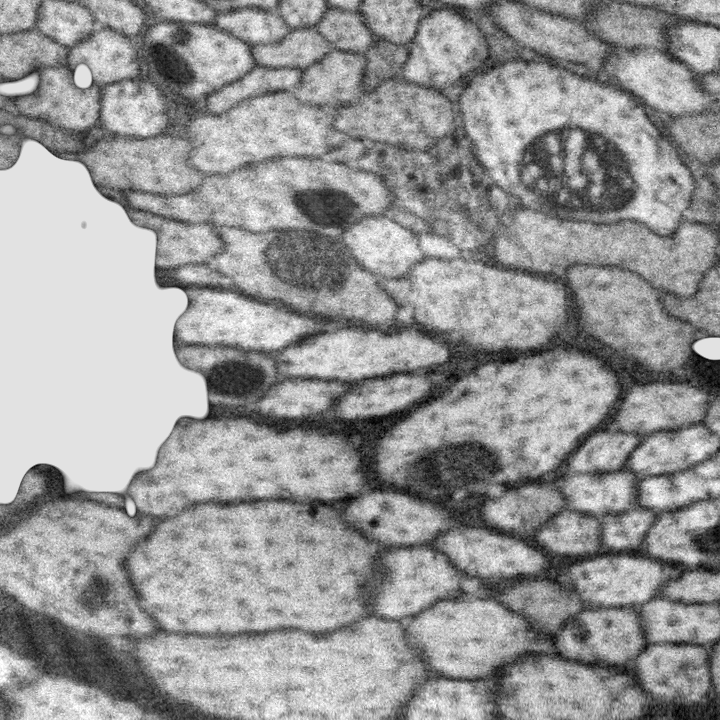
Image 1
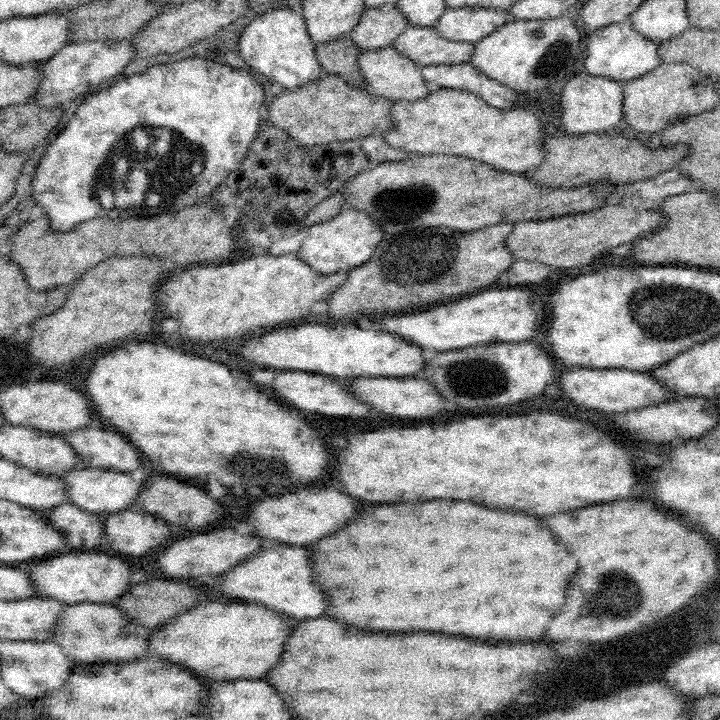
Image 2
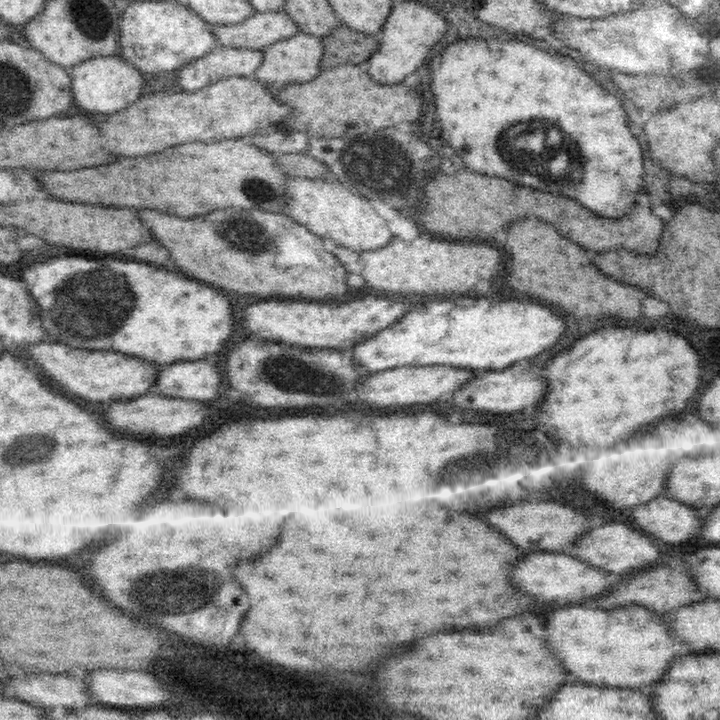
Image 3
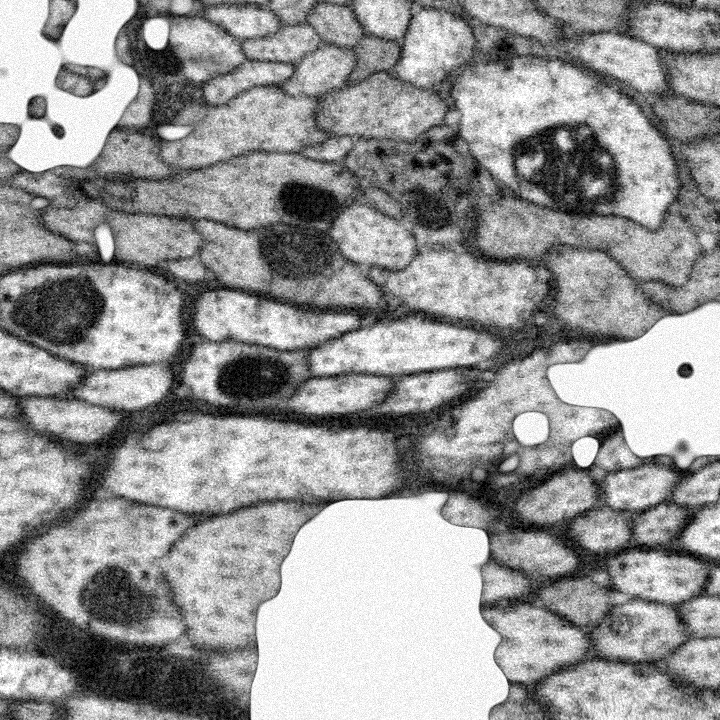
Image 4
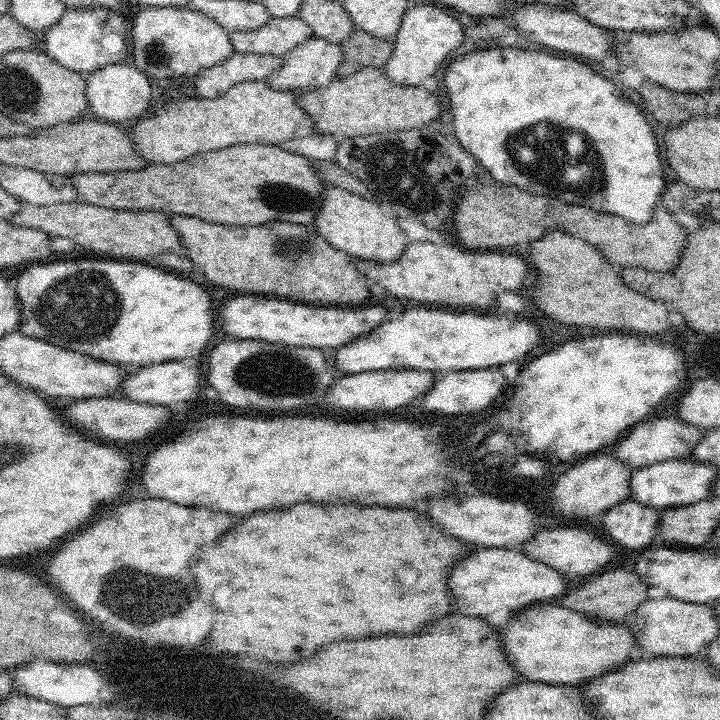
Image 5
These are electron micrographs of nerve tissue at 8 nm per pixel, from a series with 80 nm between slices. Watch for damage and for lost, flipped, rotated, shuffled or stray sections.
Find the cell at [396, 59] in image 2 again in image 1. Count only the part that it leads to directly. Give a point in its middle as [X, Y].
[326, 84]

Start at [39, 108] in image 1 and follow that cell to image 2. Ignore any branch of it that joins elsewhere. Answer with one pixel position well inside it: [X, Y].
[664, 96]

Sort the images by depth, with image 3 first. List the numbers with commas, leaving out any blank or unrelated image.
3, 5, 4, 2, 1

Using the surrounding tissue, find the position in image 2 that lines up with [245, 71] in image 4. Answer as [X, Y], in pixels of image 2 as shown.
[474, 71]

